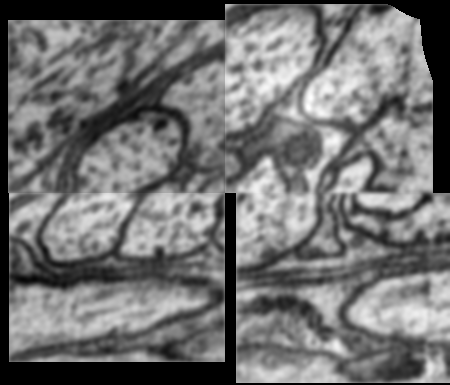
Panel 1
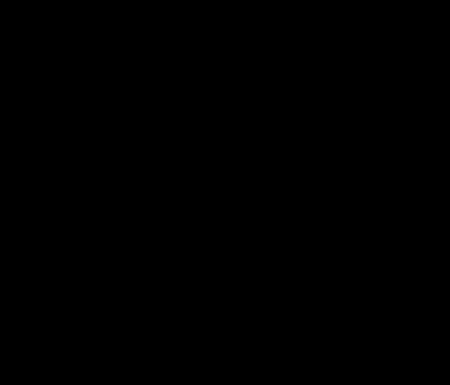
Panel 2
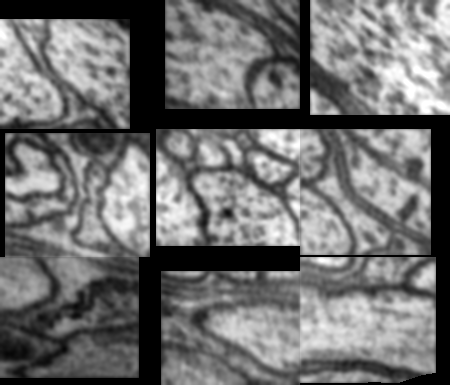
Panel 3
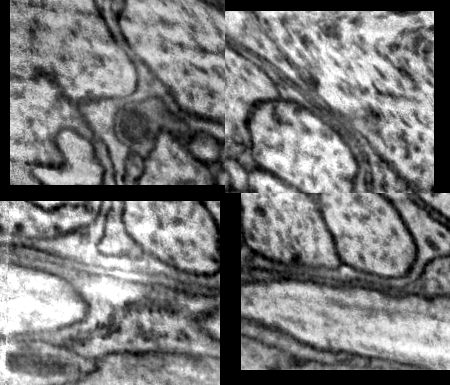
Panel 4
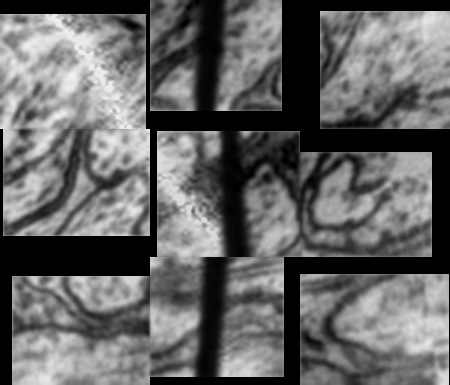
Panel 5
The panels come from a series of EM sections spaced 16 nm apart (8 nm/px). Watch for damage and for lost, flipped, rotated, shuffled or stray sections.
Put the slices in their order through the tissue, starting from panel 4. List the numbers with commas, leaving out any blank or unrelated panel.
4, 3, 1, 5

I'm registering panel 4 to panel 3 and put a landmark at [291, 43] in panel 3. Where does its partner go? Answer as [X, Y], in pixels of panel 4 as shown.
[293, 87]

